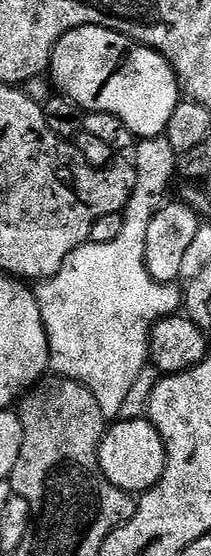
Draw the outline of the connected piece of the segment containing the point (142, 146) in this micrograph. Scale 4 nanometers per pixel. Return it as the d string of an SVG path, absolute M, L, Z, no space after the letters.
M166 137L140 139L134 147L135 155L136 188L123 212L121 235L115 241L89 241L83 247L74 249L74 253L66 257L62 269L58 269L52 279L43 280L34 291L48 338L51 370L57 376L74 379L77 383L89 387L102 409L105 420L108 421L115 420L121 414L119 411L127 405L144 366L149 366L148 342L152 336L152 327L159 319L177 314L182 307L181 288L171 283L154 281L144 264L146 233L150 229L150 221L154 221L154 217L166 202L164 194L167 193L172 178L177 178L178 156Z

